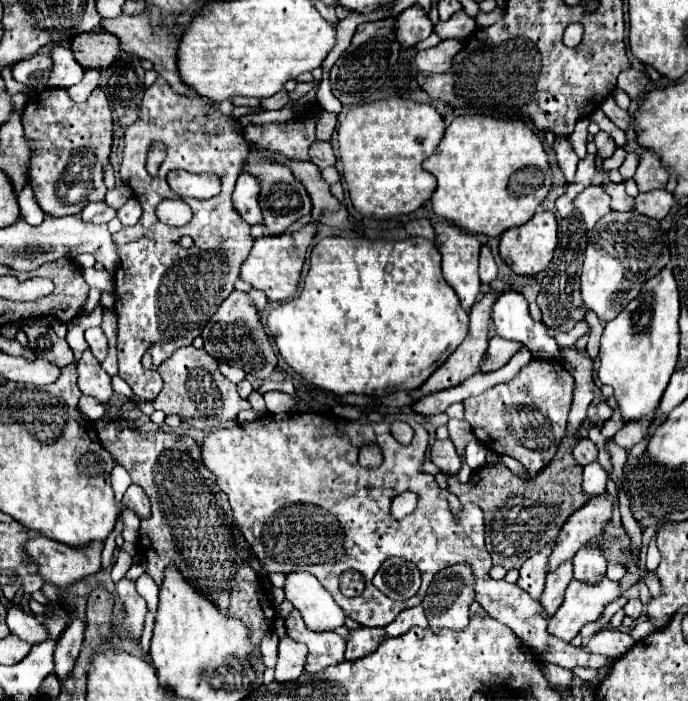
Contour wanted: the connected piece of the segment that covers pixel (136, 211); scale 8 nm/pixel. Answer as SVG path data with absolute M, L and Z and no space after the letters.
M131 198L131 200L127 200L127 202L119 208L117 218L121 220L121 224L123 224L123 226L133 226L133 224L137 224L137 222L139 222L141 214L143 214L143 210L141 210L139 200L137 200L137 198Z

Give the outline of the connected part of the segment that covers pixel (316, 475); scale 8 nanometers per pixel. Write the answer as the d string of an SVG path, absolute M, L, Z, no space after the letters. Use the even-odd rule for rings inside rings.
M283 412L283 414L265 414L265 416L261 416L261 418L257 418L257 420L249 422L249 424L237 424L237 426L233 426L233 428L221 428L221 430L211 432L211 434L205 436L203 446L201 446L201 460L203 460L203 464L215 474L215 480L217 480L219 488L227 494L229 504L231 504L231 510L233 510L235 526L237 526L237 528L241 530L241 534L245 536L247 544L251 546L253 554L255 554L257 560L261 562L263 570L265 570L265 572L283 572L283 574L299 572L299 570L303 570L303 572L311 572L317 580L321 580L321 584L325 586L325 590L331 592L331 596L337 600L339 608L341 608L349 618L353 618L353 620L359 622L361 626L369 626L369 628L385 628L387 624L391 624L391 622L397 618L397 614L399 614L401 610L405 610L405 608L413 608L413 606L421 604L421 600L425 597L427 589L431 584L431 580L433 580L433 576L435 576L439 570L449 568L449 566L453 566L453 564L461 564L461 562L465 562L465 564L469 564L469 566L473 568L473 578L475 578L475 600L481 604L481 608L483 608L489 616L493 616L495 620L503 622L503 624L509 626L517 636L521 636L521 640L525 640L525 644L529 644L529 648L533 648L533 654L535 654L537 661L557 664L557 666L567 668L567 670L571 670L571 668L575 668L575 666L589 666L589 668L601 668L601 666L605 666L605 664L607 664L607 658L605 658L605 656L593 656L593 654L587 654L583 648L575 648L575 646L569 644L569 642L563 642L563 640L557 640L557 638L549 636L549 632L547 632L547 620L541 616L541 604L539 604L537 600L531 600L531 598L529 598L517 584L509 584L509 582L505 582L505 580L499 580L499 582L497 582L497 580L493 580L493 578L489 576L489 570L491 570L491 556L489 556L489 552L487 552L487 548L485 548L485 520L483 520L483 510L481 510L479 506L475 506L475 504L467 504L465 510L463 510L463 518L461 518L459 522L455 522L455 520L451 518L451 514L449 514L449 504L447 504L447 500L443 500L443 498L439 496L439 486L437 486L435 478L433 478L431 474L423 472L423 468L421 468L421 464L423 464L423 460L425 460L427 444L429 444L429 440L427 440L427 430L425 430L421 424L417 424L413 418L409 418L409 416L393 416L393 420L405 420L405 422L409 422L411 428L415 430L415 438L413 438L413 442L407 444L407 446L403 446L403 444L399 444L399 442L391 436L391 432L389 432L389 426L391 426L391 422L393 422L393 420L389 420L389 418L391 418L391 416L385 416L383 422L361 422L361 420L345 420L345 418L339 418L339 416L333 416L333 414L319 414L319 412ZM365 444L377 444L379 448L383 448L383 464L381 464L377 470L363 468L363 466L359 466L359 462L357 462L357 454L359 454L359 450L361 450ZM405 490L415 492L415 494L419 496L419 504L417 504L415 512L409 514L409 518L395 520L395 518L391 516L389 506L391 506L393 498L399 496L399 494L405 492ZM393 556L411 560L411 562L415 562L415 564L419 566L422 579L419 594L417 594L415 598L407 600L407 602L393 602L393 600L385 598L381 592L377 592L377 588L373 588L373 584L371 584L373 574L377 572L377 568L379 568L387 558ZM351 568L353 568L353 570L359 570L359 572L363 574L363 578L365 578L365 590L363 590L363 594L357 596L357 598L347 598L347 596L343 596L341 590L339 590L339 576L341 576L341 572L351 570Z

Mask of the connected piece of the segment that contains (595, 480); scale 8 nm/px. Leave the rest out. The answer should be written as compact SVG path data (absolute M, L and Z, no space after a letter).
M599 462L587 464L583 470L583 490L591 496L599 496L605 492L607 486L607 472L601 468Z

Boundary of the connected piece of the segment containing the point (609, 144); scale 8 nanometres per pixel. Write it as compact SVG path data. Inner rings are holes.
M597 132L593 142L597 144L599 156L613 156L613 152L615 152L615 142L613 142L613 138L611 138L607 132Z

